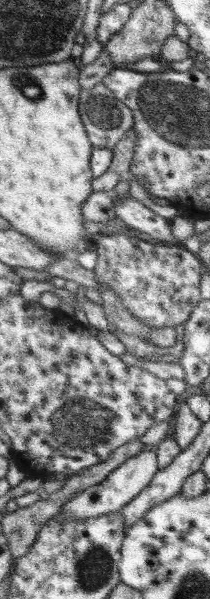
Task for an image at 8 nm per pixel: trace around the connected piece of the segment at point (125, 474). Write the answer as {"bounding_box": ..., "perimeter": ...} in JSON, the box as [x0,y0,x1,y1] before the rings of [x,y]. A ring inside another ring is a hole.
{"bounding_box":[62,449,159,521],"perimeter":[[[143,449],[134,457],[127,459],[122,465],[119,465],[106,479],[103,479],[98,485],[91,485],[80,493],[75,493],[66,503],[64,503],[62,519],[74,519],[74,521],[86,521],[86,519],[96,519],[121,511],[127,504],[131,503],[140,491],[142,491],[159,470],[157,464],[156,450]]]}

